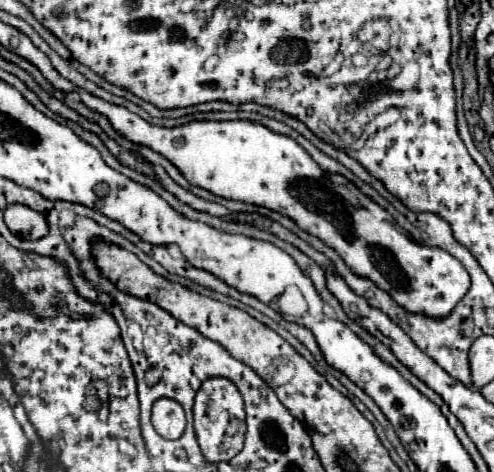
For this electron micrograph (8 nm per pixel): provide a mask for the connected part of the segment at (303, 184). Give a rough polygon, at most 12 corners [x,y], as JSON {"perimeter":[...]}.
{"perimeter":[[17,54],[205,190],[281,212],[397,304],[447,316],[471,282],[293,138],[253,120],[145,122]]}

